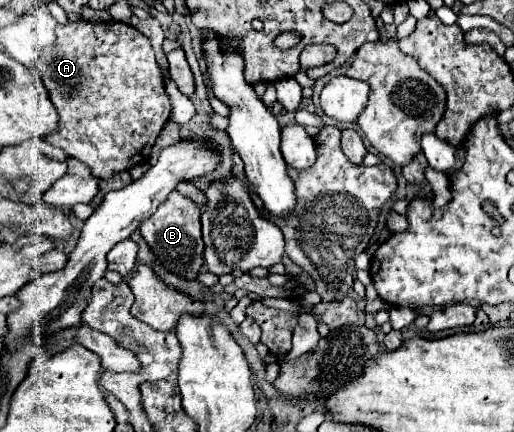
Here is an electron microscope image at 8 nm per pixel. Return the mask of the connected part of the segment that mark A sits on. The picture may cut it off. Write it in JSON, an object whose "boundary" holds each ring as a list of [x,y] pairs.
{"boundary":[[[68,22],[56,28],[54,48],[46,48],[46,56],[38,60],[32,70],[50,94],[58,110],[58,130],[48,134],[46,140],[62,148],[68,156],[82,160],[90,166],[92,176],[108,180],[136,164],[144,164],[150,150],[168,122],[170,102],[162,82],[162,68],[156,62],[150,40],[134,26],[124,22]]]}

